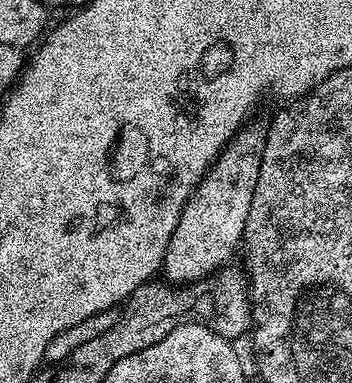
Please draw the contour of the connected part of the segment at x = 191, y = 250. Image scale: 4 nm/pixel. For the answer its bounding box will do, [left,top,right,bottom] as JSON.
[162,120,268,284]

